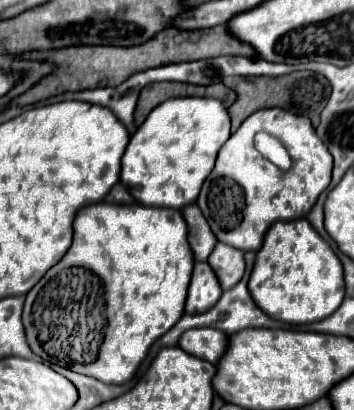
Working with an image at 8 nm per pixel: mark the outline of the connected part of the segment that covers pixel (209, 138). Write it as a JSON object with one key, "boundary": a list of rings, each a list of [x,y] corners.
{"boundary":[[[177,97],[163,101],[157,105],[143,125],[135,131],[131,137],[127,151],[123,155],[121,163],[121,177],[119,183],[133,195],[133,199],[141,205],[151,205],[151,207],[171,207],[171,209],[183,209],[189,203],[195,203],[199,189],[207,175],[211,173],[217,151],[221,145],[229,139],[229,115],[227,109],[219,99],[209,99],[209,97]]]}

